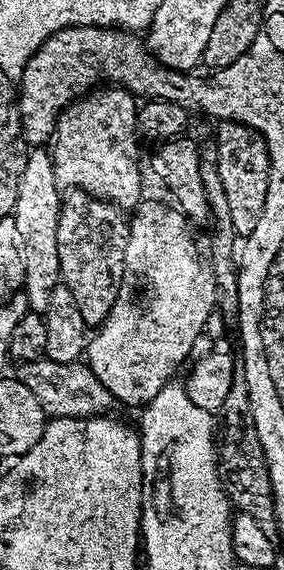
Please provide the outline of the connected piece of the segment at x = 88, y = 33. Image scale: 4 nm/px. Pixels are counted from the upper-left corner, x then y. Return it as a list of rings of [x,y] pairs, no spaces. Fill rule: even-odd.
[[[70,26],[59,30],[37,48],[37,52],[25,64],[23,77],[17,82],[17,101],[19,103],[19,119],[23,125],[23,139],[28,147],[39,148],[52,141],[57,129],[57,119],[75,101],[76,98],[96,89],[100,84],[114,84],[116,87],[131,91],[143,100],[160,98],[181,104],[188,112],[199,112],[200,75],[186,70],[170,70],[147,49],[147,43],[138,33],[120,30],[110,26]]]

